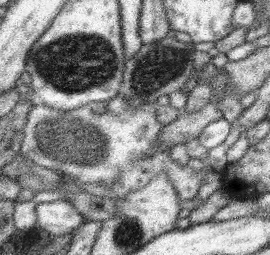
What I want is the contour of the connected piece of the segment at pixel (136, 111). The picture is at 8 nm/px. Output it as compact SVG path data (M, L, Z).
M117 93L105 103L106 109L102 113L93 112L92 104L61 113L36 100L29 108L24 123L19 153L36 166L60 172L65 180L72 180L78 185L114 183L117 193L129 193L141 189L162 171L179 200L197 197L197 189L207 169L194 170L188 164L178 164L169 158L170 149L151 151L159 146L157 138L162 130L155 117L155 101L128 106L128 101Z

